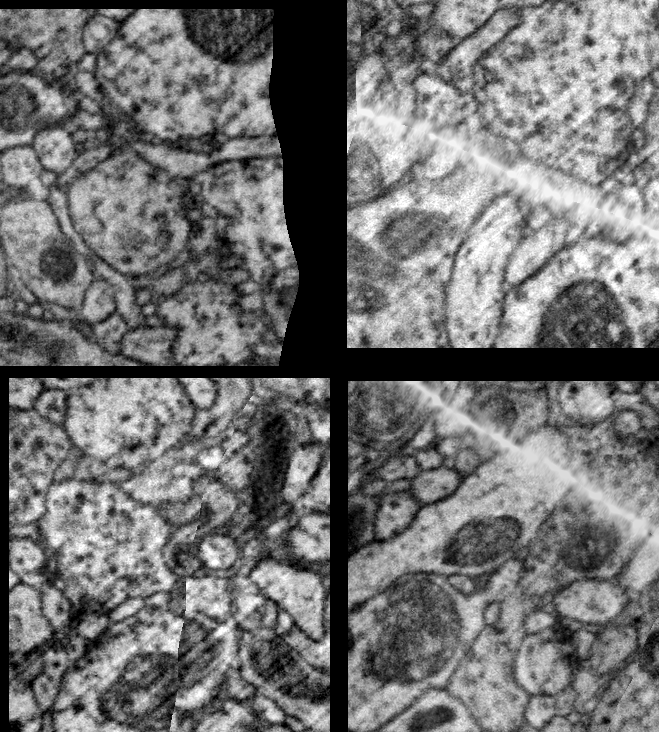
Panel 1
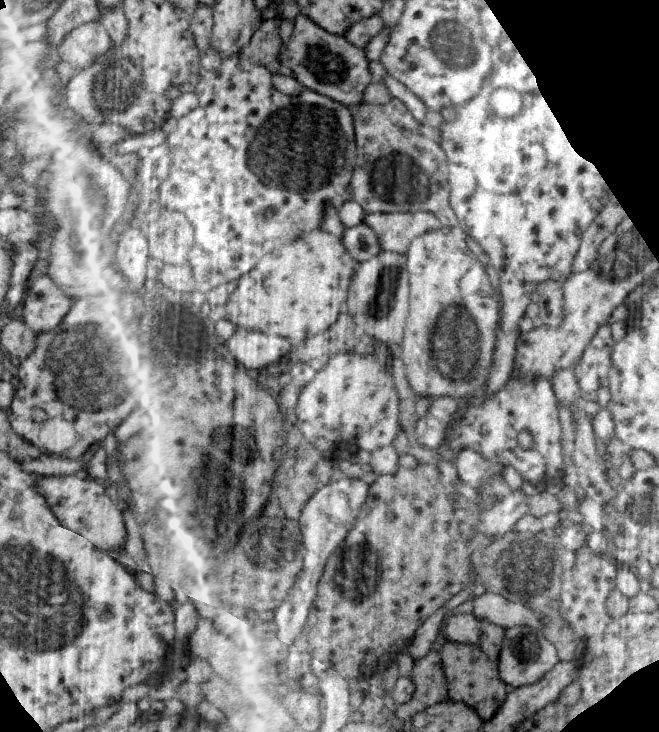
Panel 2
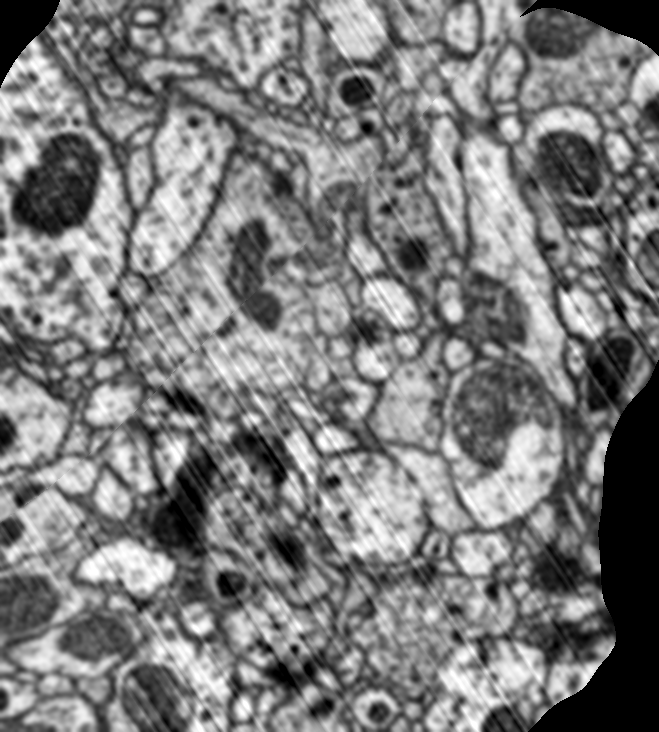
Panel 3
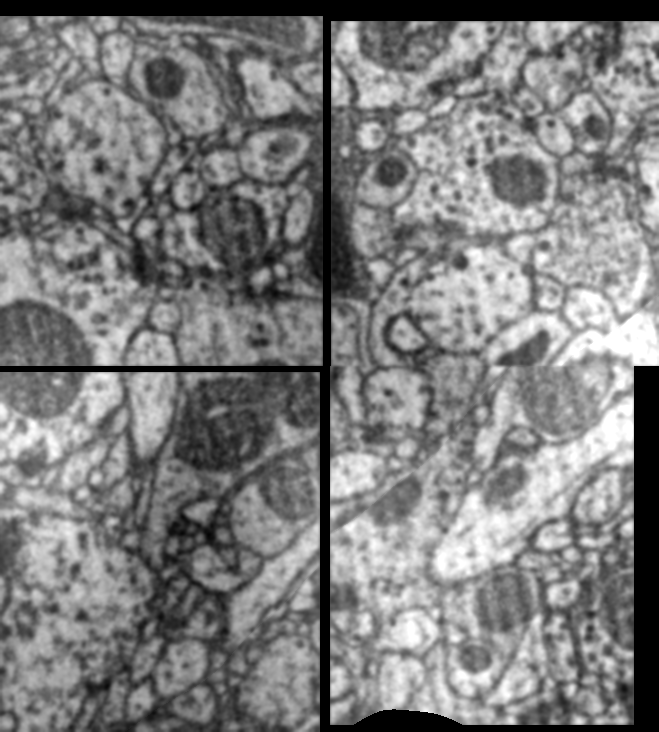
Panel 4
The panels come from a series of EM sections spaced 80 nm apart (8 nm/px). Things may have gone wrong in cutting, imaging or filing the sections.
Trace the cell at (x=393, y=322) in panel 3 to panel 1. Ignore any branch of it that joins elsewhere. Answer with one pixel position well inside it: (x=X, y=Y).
(x=592, y=601)

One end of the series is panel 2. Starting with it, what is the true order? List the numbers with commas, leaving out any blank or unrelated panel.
2, 4, 1, 3

